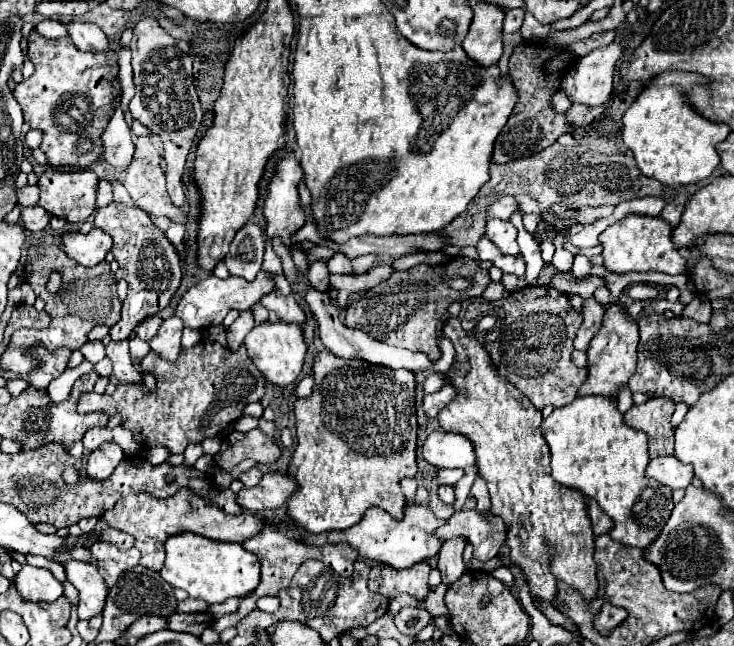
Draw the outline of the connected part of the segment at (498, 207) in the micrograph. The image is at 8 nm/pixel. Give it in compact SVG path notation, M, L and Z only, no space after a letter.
M500 197L496 203L490 205L488 217L498 217L498 219L510 219L516 211L520 211L520 205L514 197Z

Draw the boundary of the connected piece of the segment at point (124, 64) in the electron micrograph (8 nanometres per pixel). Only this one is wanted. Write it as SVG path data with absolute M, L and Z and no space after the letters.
M120 47L118 49L120 55L120 81L122 81L122 99L120 99L121 108L124 113L129 111L129 103L134 97L134 83L132 83L132 67L130 67L130 49Z

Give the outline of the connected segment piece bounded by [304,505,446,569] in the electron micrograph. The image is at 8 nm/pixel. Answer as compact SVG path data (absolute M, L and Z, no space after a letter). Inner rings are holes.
M408 505L404 511L404 519L396 521L394 517L390 517L386 511L372 507L366 511L364 519L346 529L346 531L330 531L330 533L322 533L322 535L308 535L304 541L310 545L324 545L324 543L350 543L362 559L370 559L370 561L380 561L380 563L388 563L394 569L406 569L412 567L424 559L432 559L434 555L438 555L440 547L442 547L442 539L438 539L434 535L434 531L438 527L442 527L442 523L446 523L446 519L438 519L434 517L434 513L430 511L428 505Z

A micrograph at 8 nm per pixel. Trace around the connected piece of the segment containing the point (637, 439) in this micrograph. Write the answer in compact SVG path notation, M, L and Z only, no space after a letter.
M588 395L554 409L554 413L544 419L542 433L552 453L552 477L598 501L602 511L614 521L614 529L608 533L614 541L628 547L648 547L674 509L672 489L662 487L658 481L644 479L650 461L646 433L628 427L624 415L616 409L614 397Z

